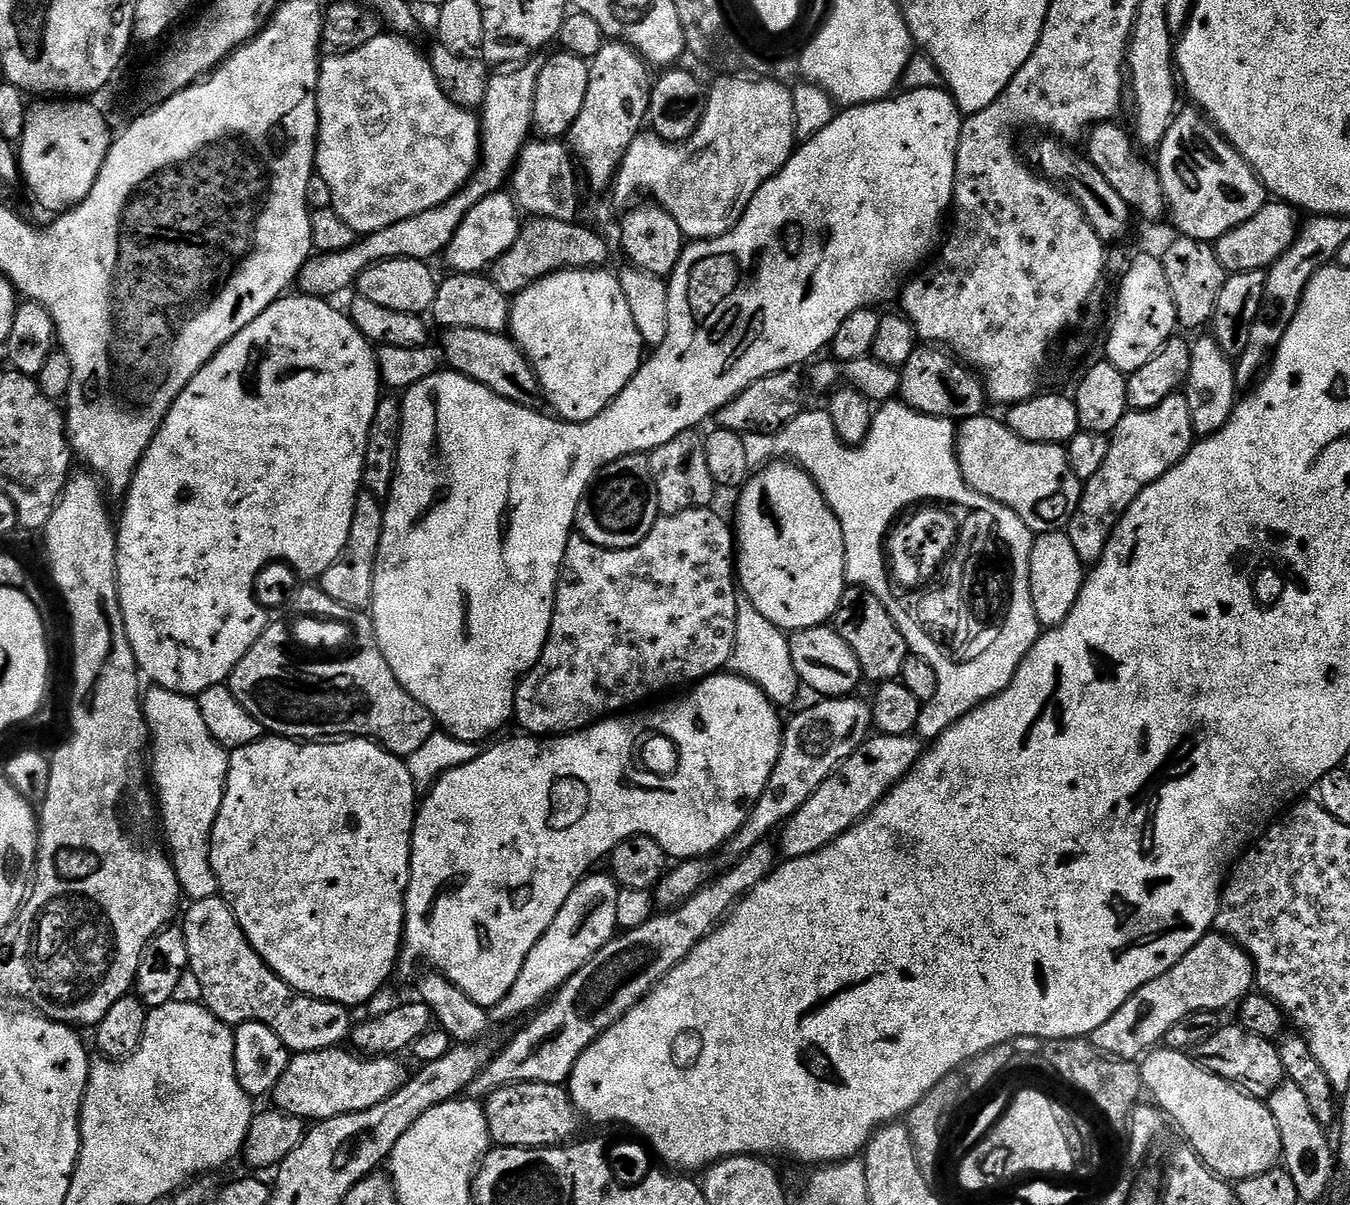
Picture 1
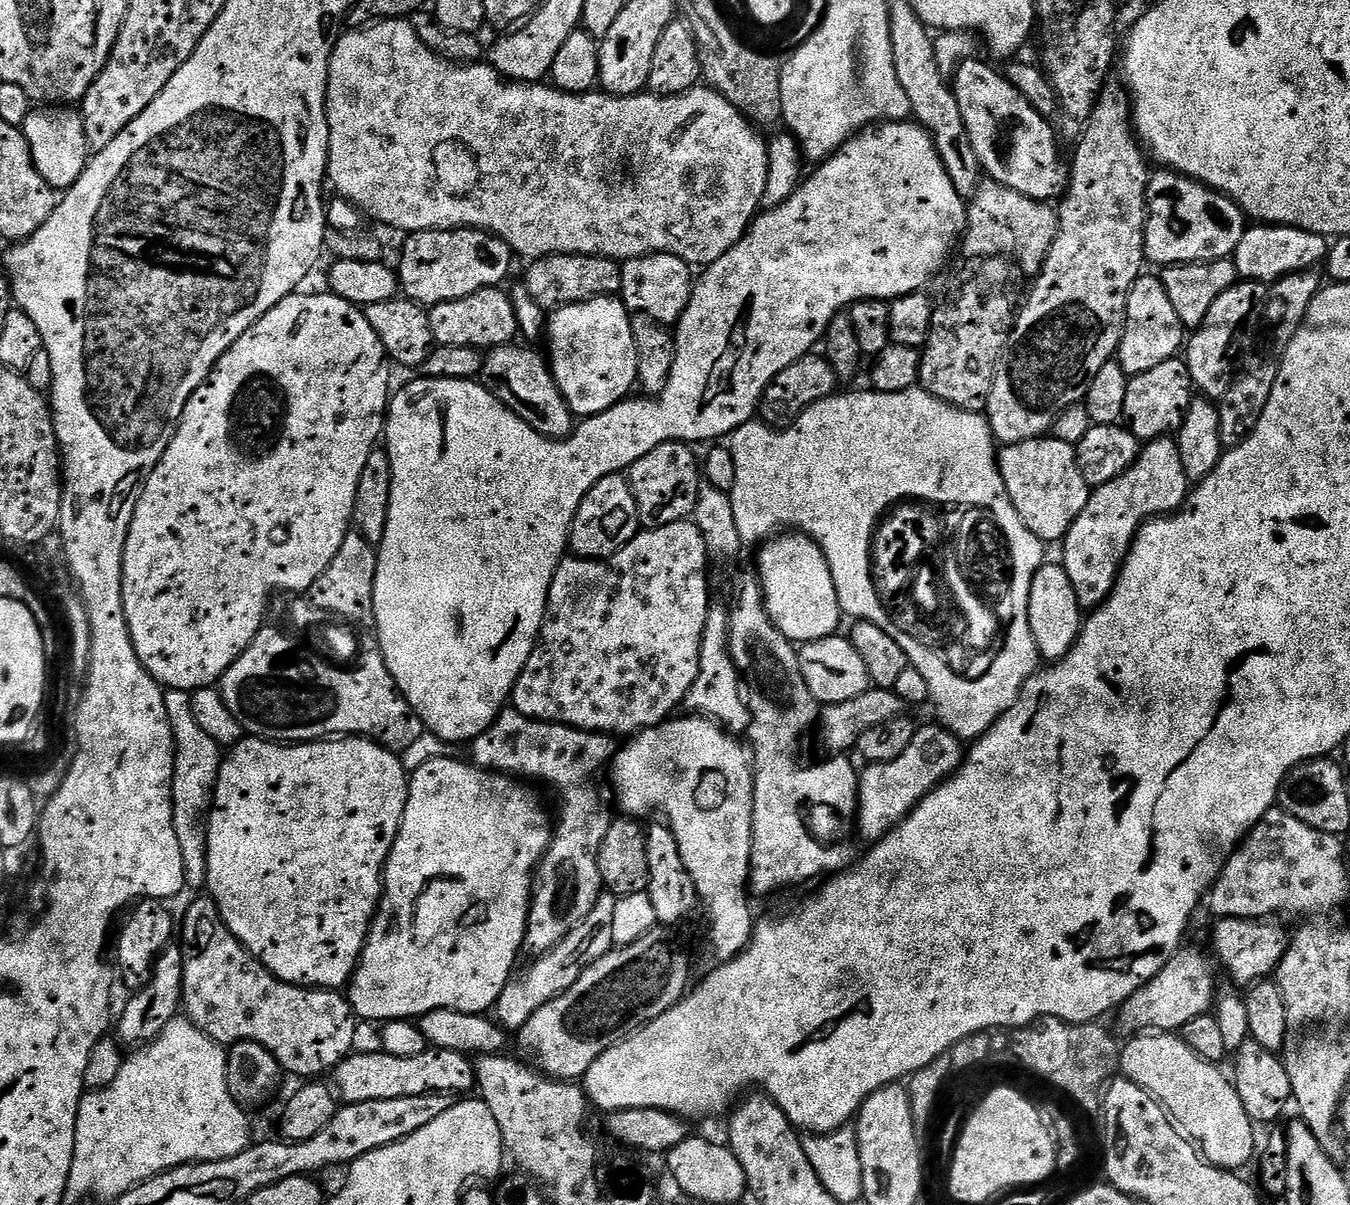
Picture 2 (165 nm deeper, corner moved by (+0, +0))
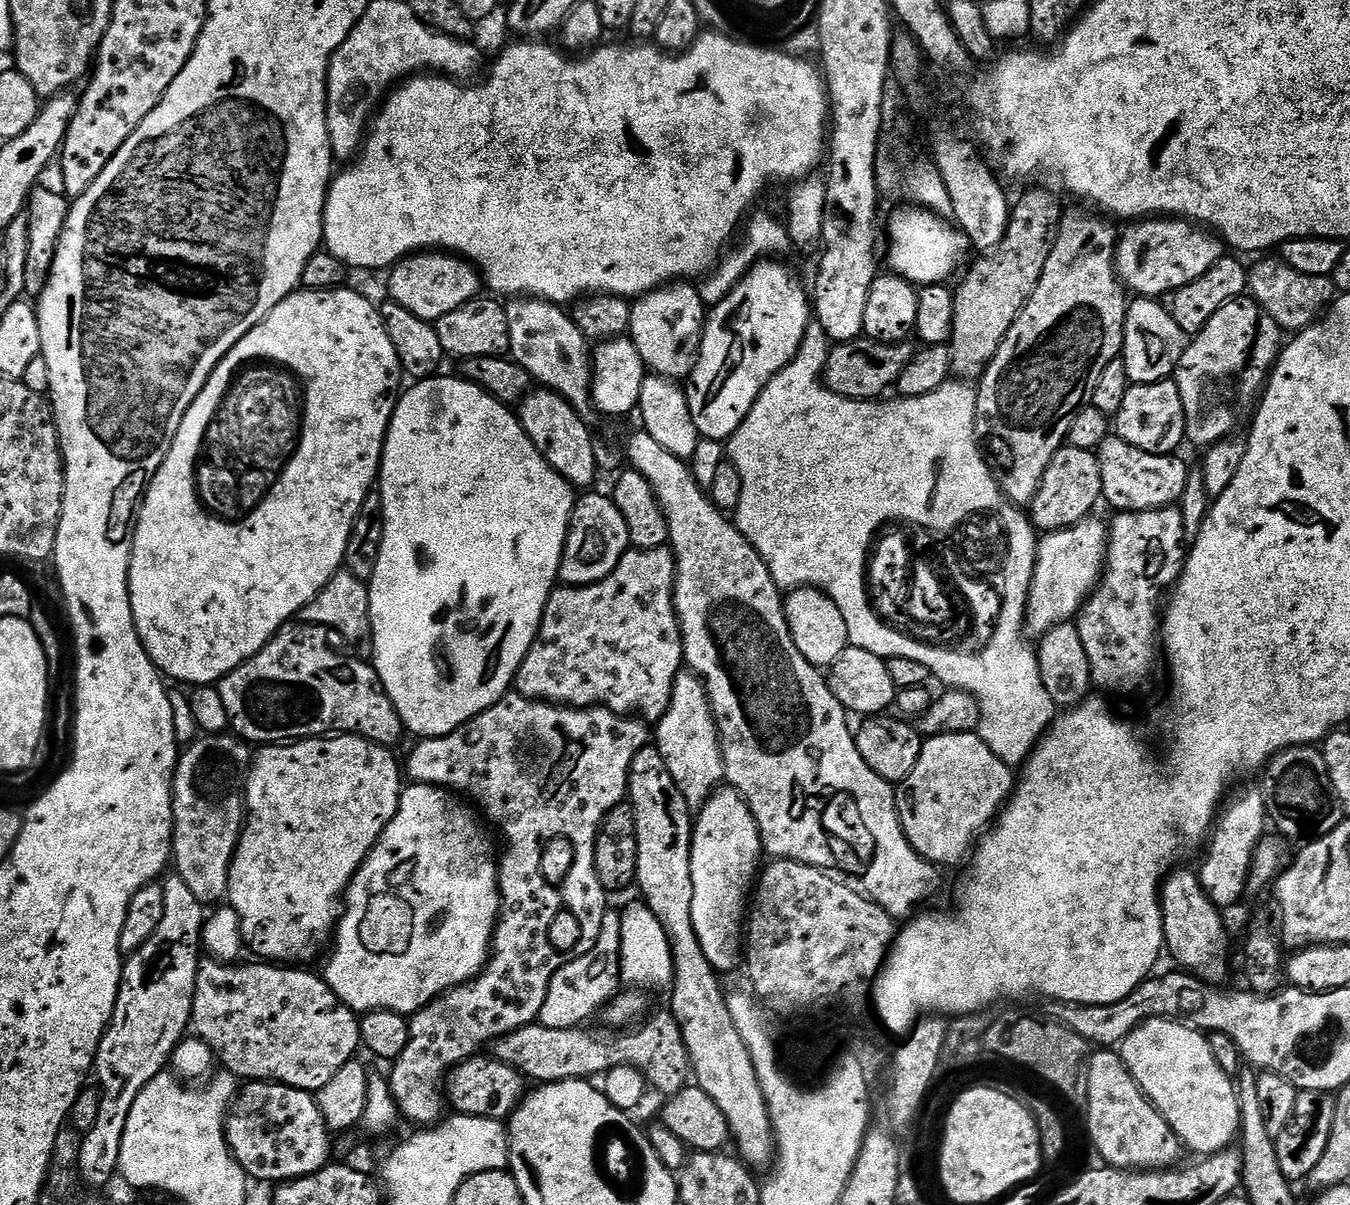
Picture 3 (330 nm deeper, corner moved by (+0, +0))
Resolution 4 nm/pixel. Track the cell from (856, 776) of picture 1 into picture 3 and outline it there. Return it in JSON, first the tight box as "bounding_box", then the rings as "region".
{"bounding_box":[895,732,1013,866],"region":[[[976,732],[927,737],[918,754],[918,762],[914,762],[914,770],[910,770],[906,779],[895,785],[898,818],[913,850],[937,866],[963,865],[969,859],[974,845],[999,817],[1008,797],[1012,795],[1012,772],[1013,769],[1003,764],[998,754],[994,754],[994,750],[990,750],[990,746],[986,746]]]}

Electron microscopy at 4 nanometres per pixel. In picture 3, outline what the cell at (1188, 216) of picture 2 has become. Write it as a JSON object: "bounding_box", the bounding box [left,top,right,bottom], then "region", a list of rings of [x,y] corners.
{"bounding_box":[1116,218,1226,298],"region":[[[1144,218],[1139,222],[1129,223],[1125,228],[1128,229],[1119,233],[1116,246],[1116,275],[1119,276],[1121,284],[1129,293],[1136,292],[1132,294],[1140,298],[1163,298],[1167,296],[1168,293],[1178,290],[1178,286],[1186,286],[1190,282],[1194,282],[1194,278],[1202,278],[1202,274],[1206,274],[1206,270],[1210,270],[1210,266],[1214,266],[1214,262],[1218,262],[1226,254],[1225,241],[1221,240],[1219,235],[1213,234],[1211,231],[1183,218]]]}

